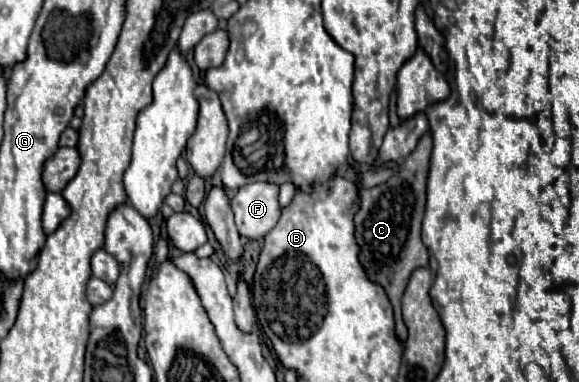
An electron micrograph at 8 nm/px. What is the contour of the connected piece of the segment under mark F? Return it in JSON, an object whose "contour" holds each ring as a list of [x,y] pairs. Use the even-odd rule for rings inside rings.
{"contour":[[[252,182],[234,194],[232,208],[240,236],[264,238],[274,228],[282,214],[278,190],[280,186],[272,182]]]}

